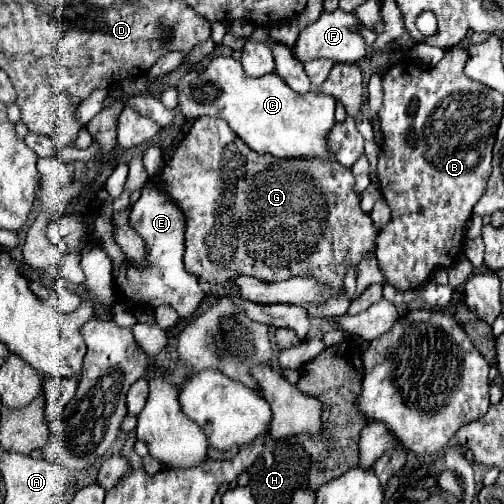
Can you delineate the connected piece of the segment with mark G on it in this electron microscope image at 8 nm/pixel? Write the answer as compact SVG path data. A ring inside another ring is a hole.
M198 117L192 125L192 129L188 131L188 135L184 137L184 141L178 145L178 149L174 151L174 155L166 161L166 165L162 167L160 175L154 179L154 185L164 191L184 213L184 221L186 221L186 253L184 253L184 267L190 275L196 275L202 281L208 283L226 283L232 277L256 277L262 281L284 281L288 277L294 275L310 275L316 277L320 281L324 281L328 285L326 291L326 299L336 297L342 293L344 287L344 275L346 269L358 267L358 263L362 261L364 253L368 249L376 249L376 235L378 229L374 227L370 215L364 215L364 211L360 209L360 197L354 193L354 175L348 167L344 165L336 165L336 161L312 161L312 159L276 159L272 155L258 155L256 151L248 149L248 145L244 145L244 141L240 141L240 137L236 137L236 133L228 127L228 123L224 123L224 119L216 119L216 117Z

